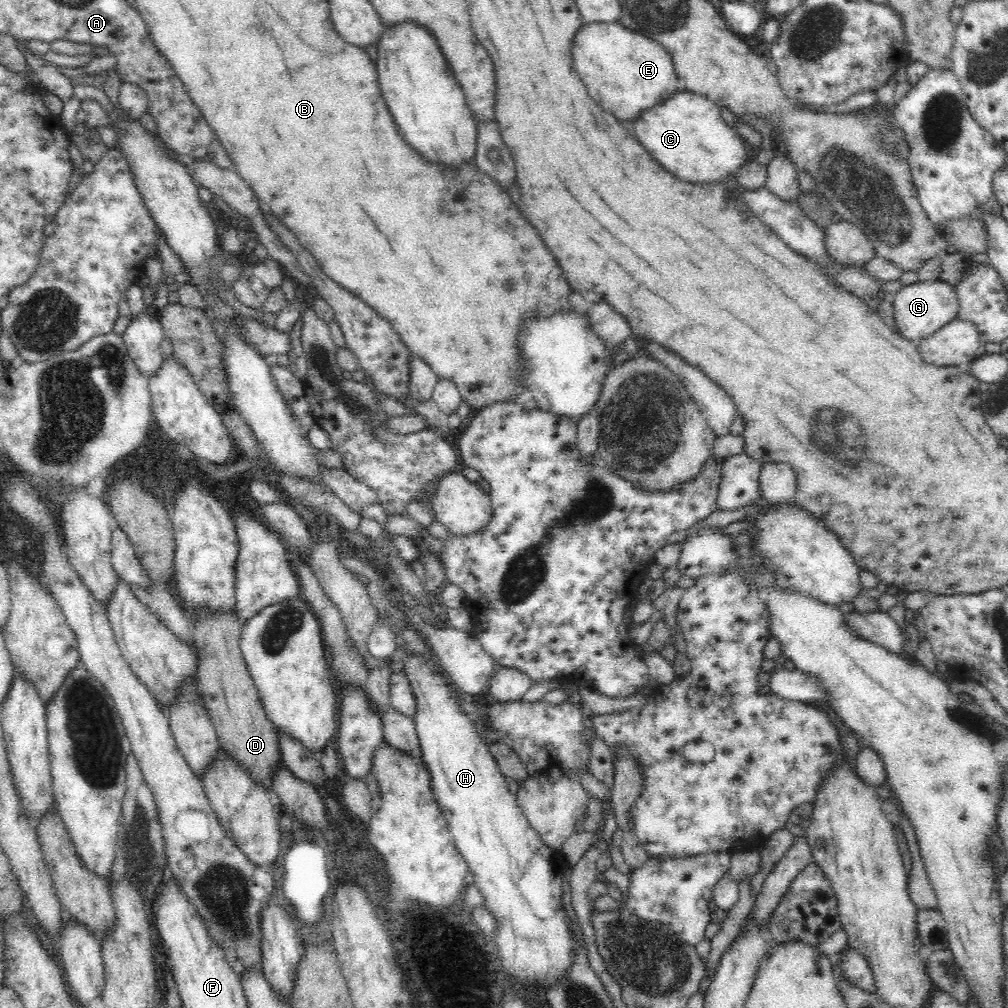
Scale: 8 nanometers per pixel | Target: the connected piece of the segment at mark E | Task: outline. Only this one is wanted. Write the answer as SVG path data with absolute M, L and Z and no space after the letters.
M618 22L583 24L571 44L574 68L588 94L618 120L632 120L677 90L677 73L669 52L659 42Z

